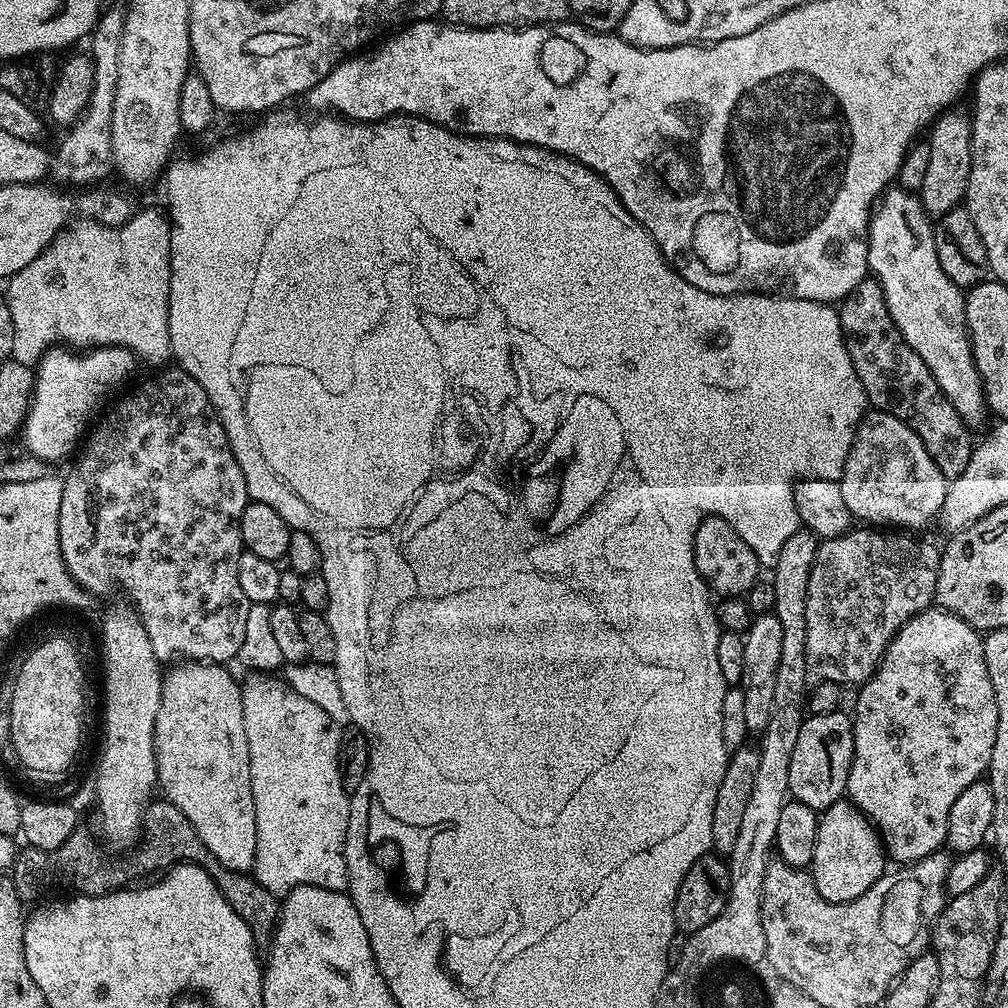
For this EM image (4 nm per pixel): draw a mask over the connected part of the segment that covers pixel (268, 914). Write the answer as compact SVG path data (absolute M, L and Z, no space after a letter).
M166 798L153 799L145 807L142 821L143 844L144 868L148 872L156 872L152 874L163 873L165 870L185 862L204 868L206 874L210 874L210 878L226 898L226 902L230 902L234 914L238 914L238 918L242 918L242 922L246 922L246 926L250 926L253 941L267 941L276 931L276 921L280 918L281 906L277 893L263 888L255 875L247 872L232 872L226 866L222 866L222 862L218 862L218 858L214 858L214 854L210 854L210 850L206 850L206 846L202 846L198 834L194 834L194 826L190 826L186 814L182 814L182 810L178 810L178 806L174 806Z

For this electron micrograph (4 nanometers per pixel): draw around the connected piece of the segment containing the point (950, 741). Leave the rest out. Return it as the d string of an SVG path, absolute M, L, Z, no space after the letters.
M929 606L914 618L910 618L897 630L896 637L889 642L888 649L880 659L880 665L860 688L856 710L852 716L852 733L854 734L854 758L848 775L846 796L863 816L872 821L873 828L880 833L880 839L887 855L891 859L893 856L897 860L895 863L903 866L926 858L932 852L941 851L942 845L945 843L946 818L950 814L950 806L954 806L958 794L962 794L962 790L966 790L966 786L970 786L987 773L998 734L998 706L994 698L992 679L986 670L984 641L981 633L977 629L971 628L962 618L944 611L939 606Z

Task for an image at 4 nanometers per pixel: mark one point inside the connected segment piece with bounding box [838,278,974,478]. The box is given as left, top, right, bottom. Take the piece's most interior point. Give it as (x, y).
(896, 381)

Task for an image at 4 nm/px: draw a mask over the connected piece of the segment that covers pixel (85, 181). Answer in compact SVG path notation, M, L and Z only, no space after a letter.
M105 7L100 13L100 21L90 33L90 41L92 40L90 59L94 70L94 86L90 94L90 102L84 108L84 115L65 131L68 133L65 134L60 149L51 153L50 176L57 185L84 190L89 186L99 185L96 184L99 180L106 179L110 174L113 175L110 130L114 118L114 90L118 90L118 54L124 33L124 13L123 7Z

